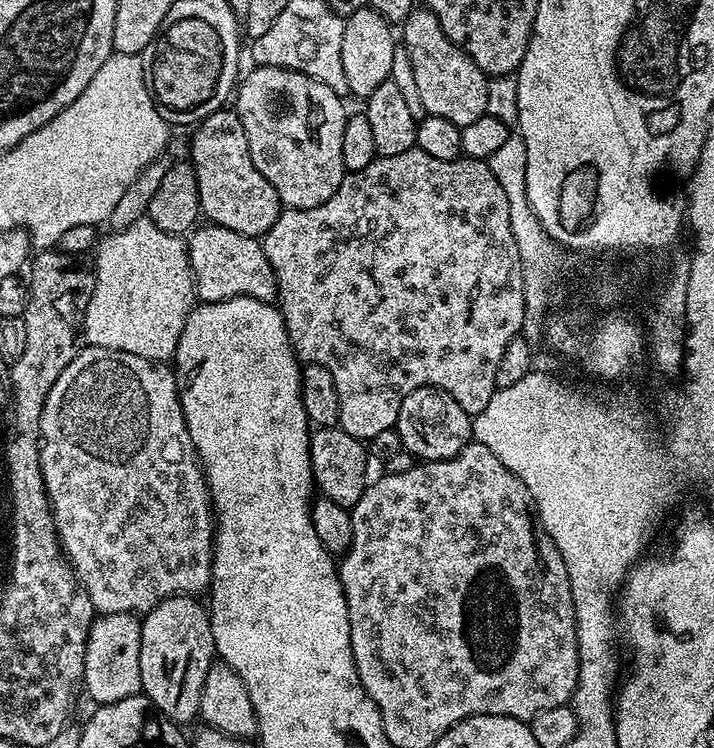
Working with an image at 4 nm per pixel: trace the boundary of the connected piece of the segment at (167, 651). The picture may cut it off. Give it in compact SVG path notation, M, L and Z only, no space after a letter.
M195 595L171 596L158 606L154 606L143 617L140 626L140 665L142 666L142 682L140 683L143 695L152 703L153 709L159 715L172 720L178 726L185 726L200 714L202 702L202 682L206 682L206 674L214 662L216 647L212 623L208 617L208 608L200 605Z

